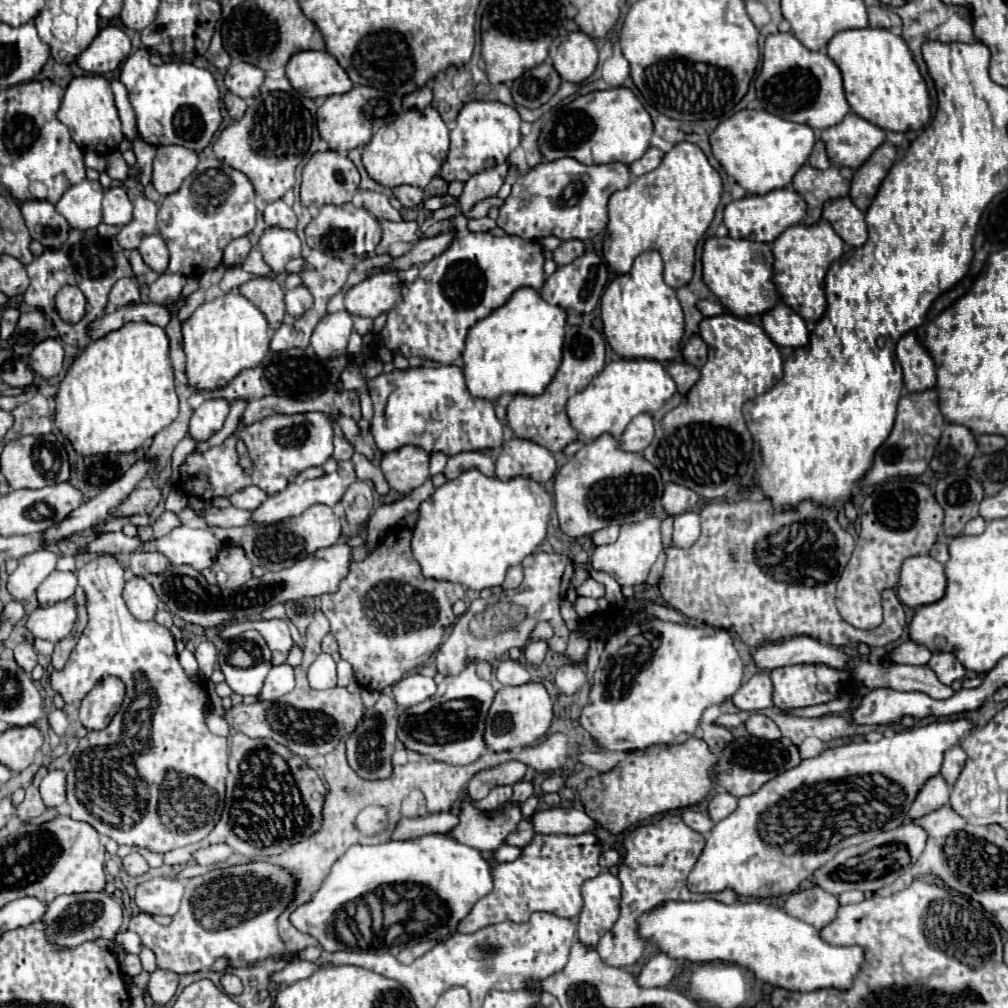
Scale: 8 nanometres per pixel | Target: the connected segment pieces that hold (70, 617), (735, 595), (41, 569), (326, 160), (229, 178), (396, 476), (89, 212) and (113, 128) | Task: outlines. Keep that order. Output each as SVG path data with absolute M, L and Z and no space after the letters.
M65 600L53 604L51 608L37 608L27 620L27 628L35 638L45 638L51 642L63 640L77 620L77 604L75 600Z
M763 498L761 502L751 502L751 500L741 500L737 504L725 504L725 502L709 502L703 510L701 510L701 536L699 540L689 546L689 548L673 548L673 546L667 546L667 529L673 529L674 518L667 516L661 522L661 534L663 535L663 546L665 546L665 570L663 570L663 576L659 580L659 590L663 594L663 598L677 610L681 610L687 618L693 618L693 620L701 620L705 624L711 624L715 628L725 628L725 630L733 630L737 632L737 636L747 644L747 646L759 646L763 642L777 642L777 640L783 640L783 638L793 638L793 636L811 636L823 644L829 644L829 646L851 646L851 644L861 644L865 642L867 646L887 646L891 642L895 642L901 632L903 632L903 626L905 626L905 610L903 610L903 604L899 598L893 598L889 606L885 606L885 620L879 628L875 630L857 630L853 628L851 624L847 624L839 612L837 612L837 606L835 606L835 586L843 574L843 568L847 566L849 558L851 558L851 552L853 552L853 546L855 546L855 540L853 536L843 530L839 524L837 524L837 512L835 510L825 510L825 508L817 508L815 504L811 502L801 502L797 506L797 512L783 512L783 510L775 510L771 506L771 502L767 498Z
M51 550L31 552L19 558L17 570L9 576L7 590L15 600L27 600L35 594L37 586L55 570L59 556Z
M327 150L327 152L317 152L311 156L311 160L305 164L303 168L303 182L301 182L301 204L303 206L325 206L325 204L345 204L351 202L353 194L359 190L359 172L355 168L355 164L335 152L335 150Z
M217 158L201 160L183 186L165 196L159 210L159 232L171 254L169 272L201 278L203 272L217 268L223 260L225 246L233 238L253 230L257 218L255 196L253 184L243 172L223 164Z
M403 446L383 454L381 470L391 490L405 496L429 480L429 454L417 446Z
M85 178L81 184L71 186L55 204L55 208L59 208L59 214L67 216L71 228L89 230L101 224L103 194L105 190L99 182Z
M77 76L77 78L73 78L65 90L57 118L71 130L73 140L79 144L79 148L83 152L107 154L111 150L117 150L117 146L125 138L123 130L121 130L117 106L113 100L111 84L103 76Z

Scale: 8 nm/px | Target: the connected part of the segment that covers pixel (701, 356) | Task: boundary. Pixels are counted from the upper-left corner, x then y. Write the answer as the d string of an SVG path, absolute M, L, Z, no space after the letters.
M699 334L689 336L689 340L685 344L685 350L683 350L683 358L689 364L695 364L699 368L705 364L705 360L707 360L707 344L703 342L703 338Z

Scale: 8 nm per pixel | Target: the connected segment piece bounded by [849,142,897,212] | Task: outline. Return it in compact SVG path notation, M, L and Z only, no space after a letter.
M891 142L881 144L871 158L855 172L853 180L851 180L851 200L855 202L855 206L865 212L871 204L871 200L875 198L883 178L887 176L887 172L891 170L893 162L897 156L897 148Z

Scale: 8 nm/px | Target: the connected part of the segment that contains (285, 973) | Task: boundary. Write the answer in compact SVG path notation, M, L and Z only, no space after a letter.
M291 962L291 964L287 964L281 972L277 972L277 974L273 974L273 982L277 982L277 984L293 984L293 982L297 982L297 980L303 980L303 978L307 978L307 976L311 976L315 972L315 964L313 962Z

